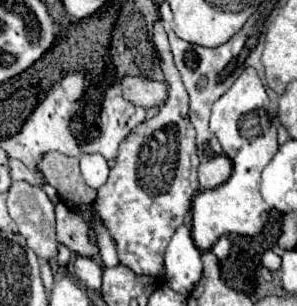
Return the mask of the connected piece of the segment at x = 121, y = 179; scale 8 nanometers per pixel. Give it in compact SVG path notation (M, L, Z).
M162 23L154 25L154 45L162 57L162 71L168 83L168 101L160 113L134 129L122 141L116 165L108 181L98 189L94 209L110 229L120 263L138 275L162 275L164 251L174 231L186 221L192 197L198 191L198 155L194 127L188 119L188 93L174 67L170 45Z

